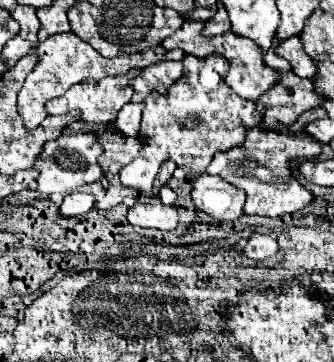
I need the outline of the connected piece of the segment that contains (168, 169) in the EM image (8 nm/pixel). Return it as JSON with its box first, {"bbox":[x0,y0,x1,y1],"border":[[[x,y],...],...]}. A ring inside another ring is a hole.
{"bbox":[149,161,177,195],"border":[[[165,161],[165,163],[161,165],[161,169],[159,169],[159,175],[157,175],[155,183],[153,183],[153,193],[149,193],[149,195],[157,195],[159,187],[161,187],[161,185],[165,185],[165,183],[171,179],[171,175],[173,175],[175,167],[177,167],[177,165],[175,165],[173,161]]]}

